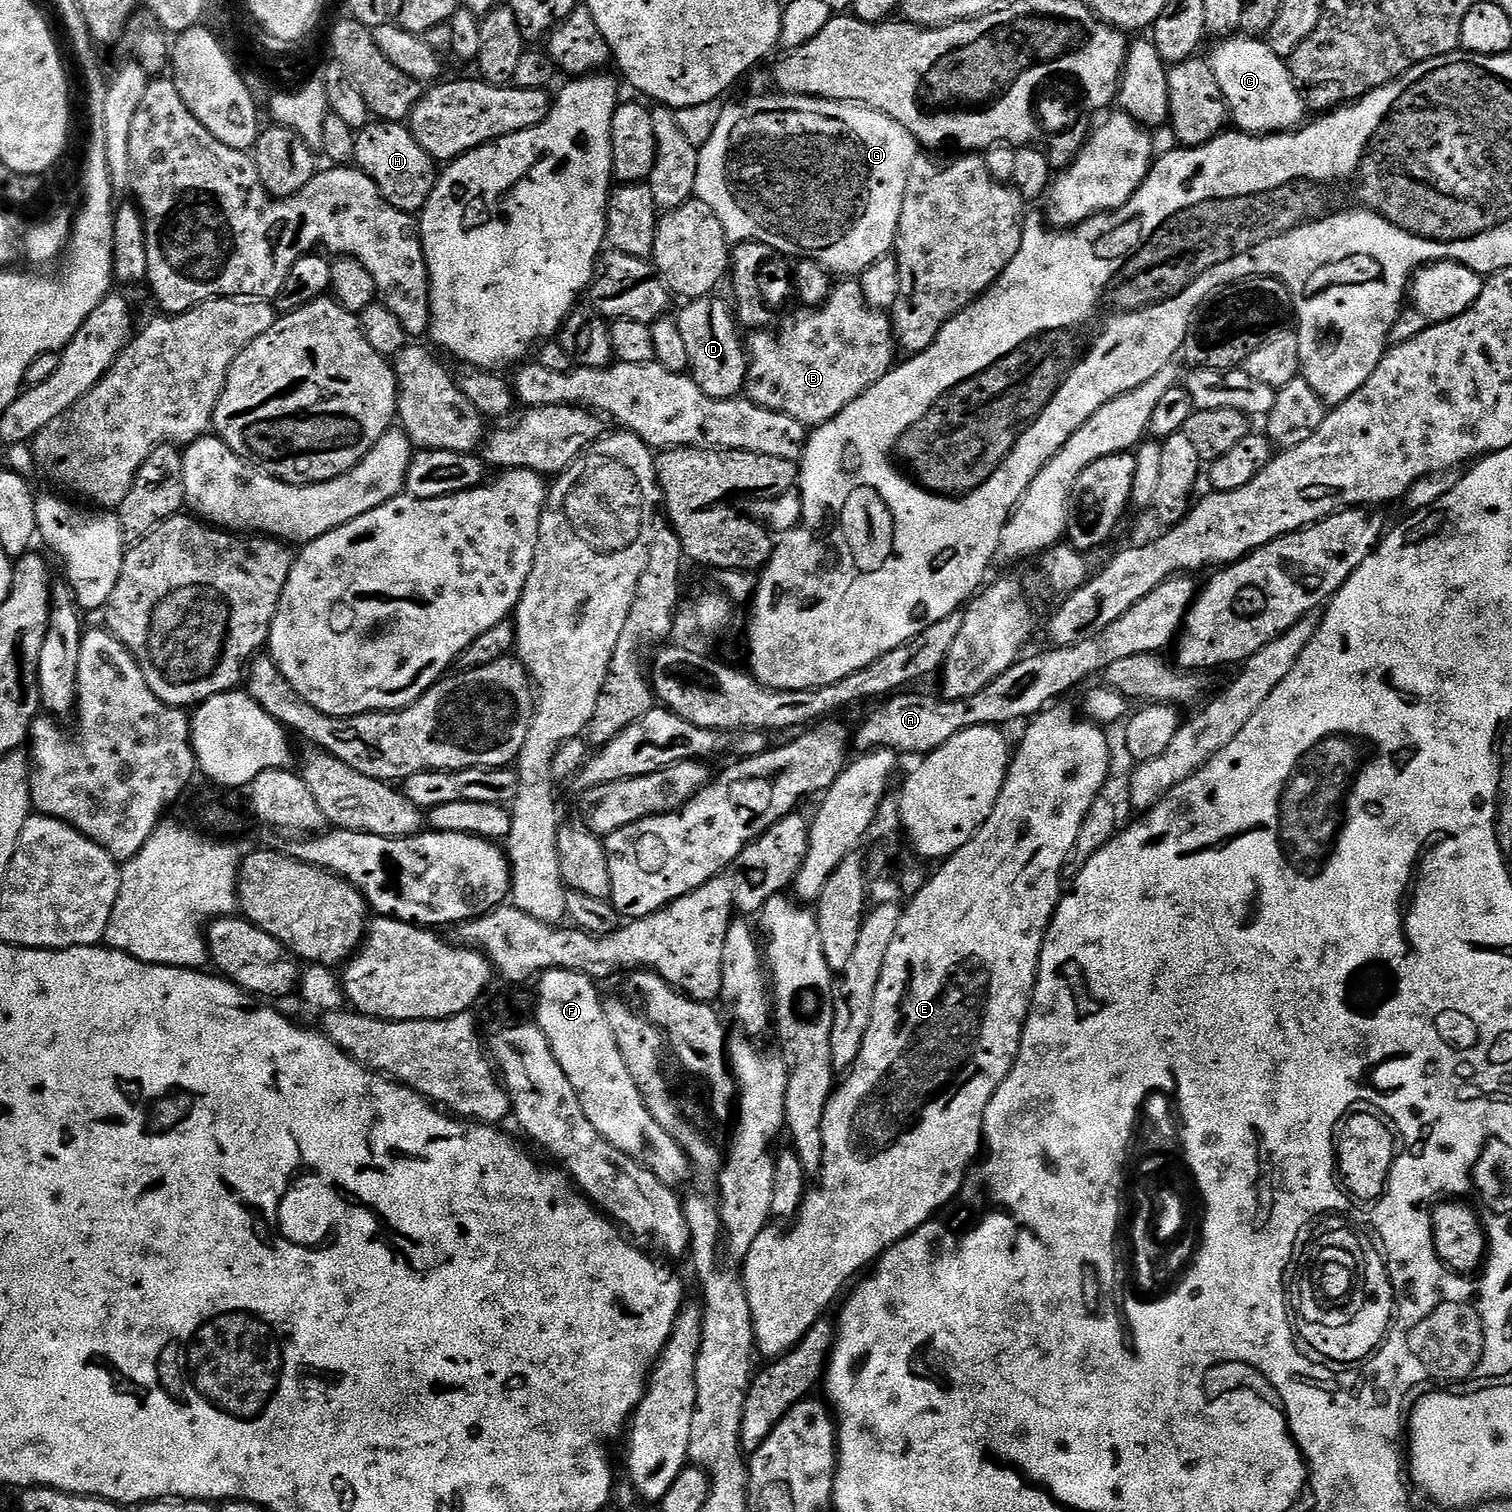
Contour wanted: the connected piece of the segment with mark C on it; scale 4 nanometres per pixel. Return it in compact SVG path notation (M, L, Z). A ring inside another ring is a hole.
M1232 34L1221 40L1224 41L1210 55L1210 63L1228 103L1231 123L1239 131L1253 134L1275 134L1299 129L1306 120L1306 100L1292 79L1291 67L1282 57L1274 54L1263 39L1247 34Z

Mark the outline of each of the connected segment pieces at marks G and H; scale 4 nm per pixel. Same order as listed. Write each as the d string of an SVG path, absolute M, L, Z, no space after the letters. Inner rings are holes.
M775 95L752 96L741 104L728 104L721 110L708 141L704 145L701 143L698 148L695 195L707 204L719 205L721 209L737 204L744 211L746 219L753 220L758 227L765 228L768 232L777 232L778 235L793 240L802 251L809 252L808 256L816 264L829 273L841 272L839 275L844 278L859 274L895 245L898 218L902 214L902 198L906 194L906 178L910 163L909 137L898 121L879 108L873 108L871 104L862 104L854 100L825 100L823 96Z
M383 119L369 122L356 132L354 160L379 186L387 200L405 210L416 210L423 205L432 192L438 175L438 168L432 156L426 150L422 150L422 146L412 134L411 127Z

